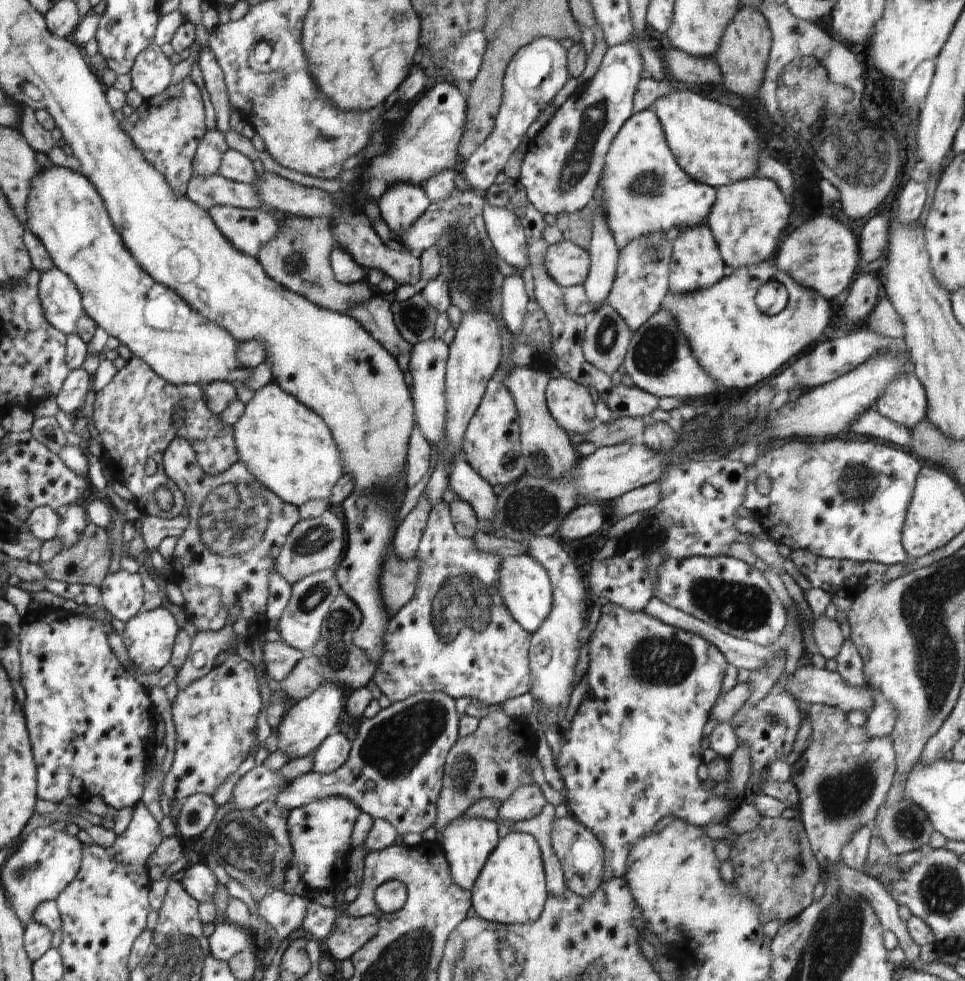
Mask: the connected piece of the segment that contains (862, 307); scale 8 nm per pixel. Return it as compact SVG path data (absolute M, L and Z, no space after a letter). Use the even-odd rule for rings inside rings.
M863 274L854 280L854 284L848 291L848 308L846 308L846 318L854 320L864 314L877 302L878 284L871 274Z

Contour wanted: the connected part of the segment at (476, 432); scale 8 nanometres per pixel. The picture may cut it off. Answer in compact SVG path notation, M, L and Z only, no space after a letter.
M496 378L488 381L484 396L470 419L462 441L465 458L491 486L513 484L524 476L525 463L520 441L519 412L509 387Z

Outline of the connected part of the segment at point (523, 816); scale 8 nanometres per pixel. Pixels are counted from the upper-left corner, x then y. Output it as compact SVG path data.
M537 784L523 786L500 805L498 816L504 820L523 821L534 818L542 812L547 803Z

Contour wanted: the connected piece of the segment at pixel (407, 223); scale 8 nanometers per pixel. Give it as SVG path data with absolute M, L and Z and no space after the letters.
M396 183L385 190L377 205L381 218L396 240L396 237L404 234L414 221L420 220L431 204L423 186Z

